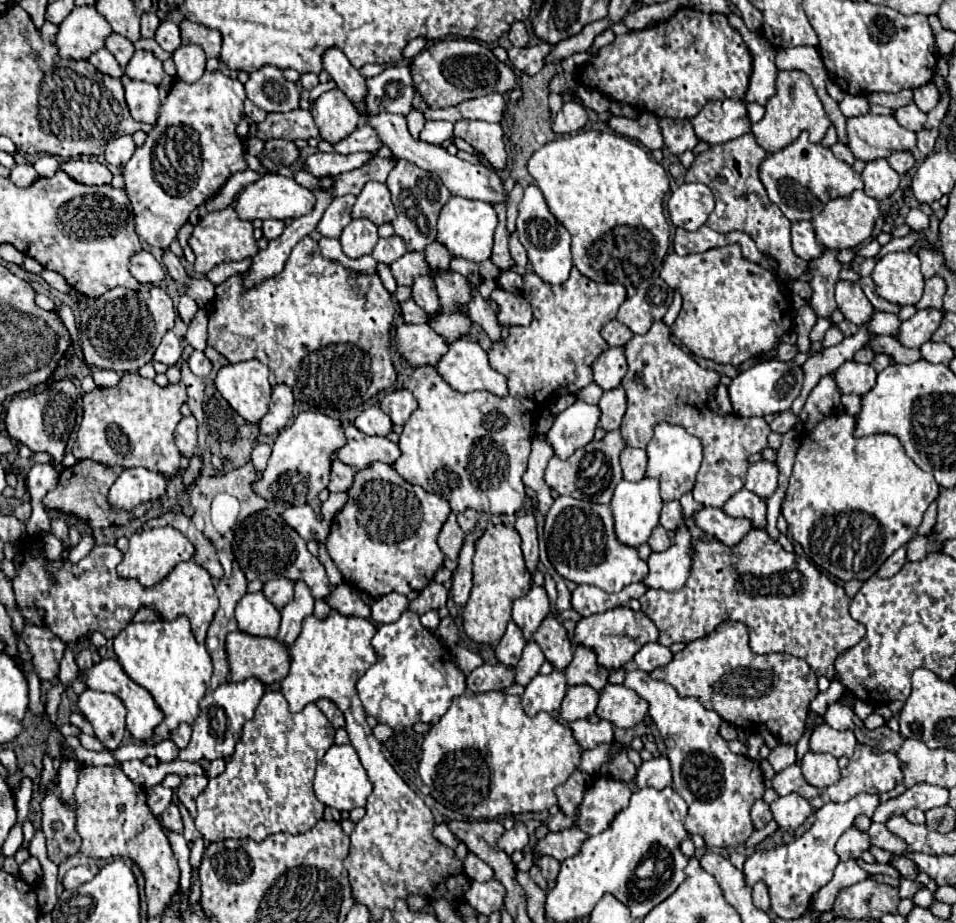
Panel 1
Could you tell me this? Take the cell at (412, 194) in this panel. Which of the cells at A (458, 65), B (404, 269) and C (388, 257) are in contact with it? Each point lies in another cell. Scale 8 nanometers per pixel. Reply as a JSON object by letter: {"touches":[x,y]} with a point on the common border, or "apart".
{"A":"apart","B":{"touches":[416,250]},"C":{"touches":[402,241]}}

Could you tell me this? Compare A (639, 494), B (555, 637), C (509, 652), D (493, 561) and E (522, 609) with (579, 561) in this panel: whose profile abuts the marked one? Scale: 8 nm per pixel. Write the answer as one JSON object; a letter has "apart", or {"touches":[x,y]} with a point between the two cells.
{"A":{"touches":[615,533]},"B":"apart","C":"apart","D":"apart","E":"apart"}

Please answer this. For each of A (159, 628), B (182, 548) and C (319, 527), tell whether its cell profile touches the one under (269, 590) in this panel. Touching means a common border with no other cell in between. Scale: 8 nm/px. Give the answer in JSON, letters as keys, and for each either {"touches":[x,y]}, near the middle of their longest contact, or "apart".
{"A":"apart","B":"apart","C":"apart"}

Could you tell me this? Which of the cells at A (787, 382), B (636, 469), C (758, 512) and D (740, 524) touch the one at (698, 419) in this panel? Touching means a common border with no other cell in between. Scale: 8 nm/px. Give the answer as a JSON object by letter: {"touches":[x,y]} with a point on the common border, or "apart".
{"A":{"touches":[746,416]},"B":{"touches":[635,447]},"C":{"touches":[731,497]},"D":{"touches":[713,507]}}

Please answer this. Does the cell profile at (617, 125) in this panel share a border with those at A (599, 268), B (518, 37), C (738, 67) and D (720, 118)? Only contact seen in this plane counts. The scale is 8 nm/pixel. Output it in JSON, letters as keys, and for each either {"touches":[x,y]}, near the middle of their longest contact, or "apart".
{"A":{"touches":[631,139]},"B":"apart","C":{"touches":[650,113]},"D":"apart"}

